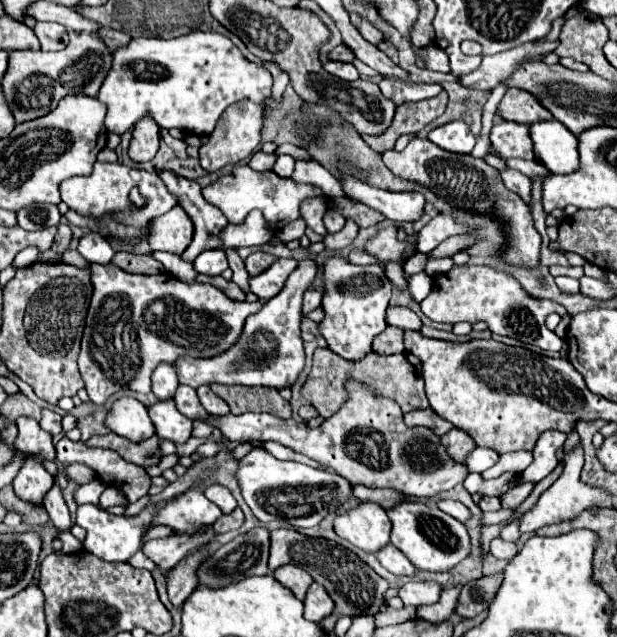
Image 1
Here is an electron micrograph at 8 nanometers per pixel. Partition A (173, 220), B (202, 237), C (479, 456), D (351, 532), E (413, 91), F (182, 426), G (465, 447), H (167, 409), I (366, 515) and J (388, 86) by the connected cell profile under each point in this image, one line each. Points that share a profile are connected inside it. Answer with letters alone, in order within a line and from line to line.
A
B
C
D I
E J
F H
G

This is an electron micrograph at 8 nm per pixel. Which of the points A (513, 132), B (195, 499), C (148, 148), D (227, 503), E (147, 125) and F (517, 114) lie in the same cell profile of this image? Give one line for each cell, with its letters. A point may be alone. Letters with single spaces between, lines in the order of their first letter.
A
B
C E
D
F

